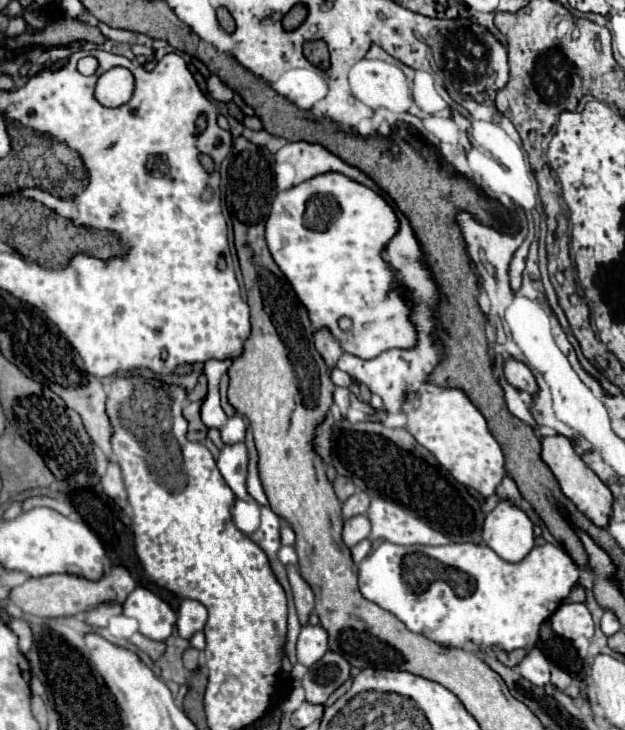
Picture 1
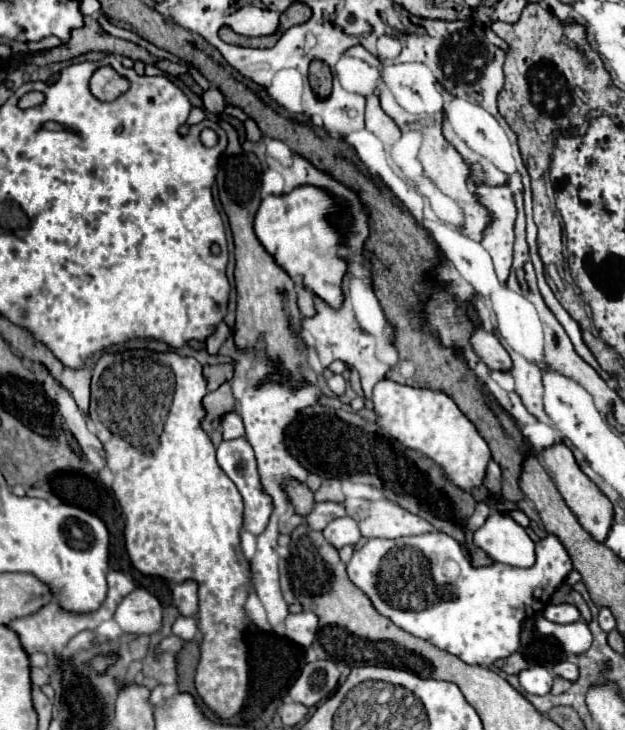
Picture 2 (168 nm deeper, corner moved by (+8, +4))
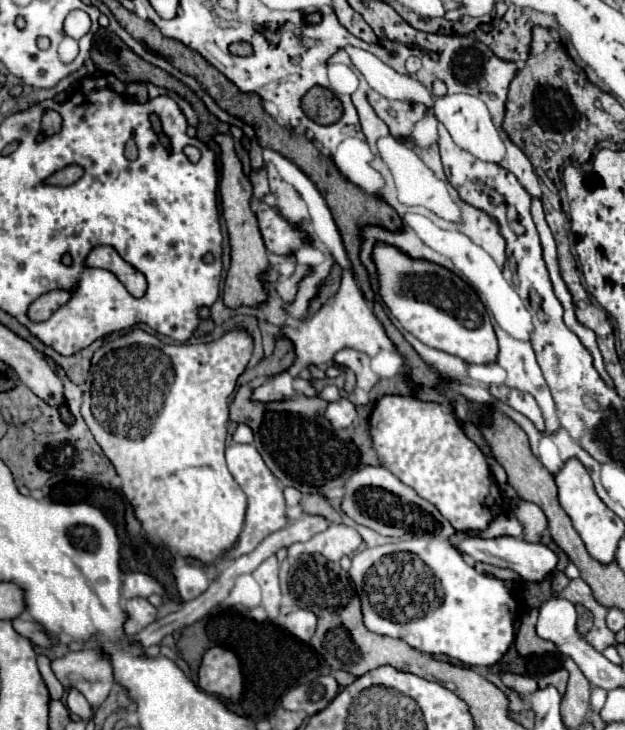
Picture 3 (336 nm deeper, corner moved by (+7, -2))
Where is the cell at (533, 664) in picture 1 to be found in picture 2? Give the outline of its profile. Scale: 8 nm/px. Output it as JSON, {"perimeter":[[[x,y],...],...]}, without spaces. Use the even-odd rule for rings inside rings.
{"perimeter":[[[531,666],[523,672],[519,672],[519,682],[525,692],[545,696],[545,694],[549,694],[549,690],[553,686],[553,676],[549,674],[549,670],[545,666]]]}

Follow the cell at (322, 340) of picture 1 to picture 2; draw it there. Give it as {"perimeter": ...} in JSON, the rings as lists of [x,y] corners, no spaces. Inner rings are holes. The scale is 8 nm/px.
{"perimeter":[[[297,286],[297,306],[301,310],[303,316],[313,316],[315,308],[313,308],[313,292],[305,286]]]}

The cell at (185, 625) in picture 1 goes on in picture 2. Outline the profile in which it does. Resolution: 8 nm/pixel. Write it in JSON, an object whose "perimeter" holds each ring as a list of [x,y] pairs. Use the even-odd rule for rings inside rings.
{"perimeter":[[[185,580],[185,582],[179,582],[175,584],[173,588],[173,600],[175,600],[175,606],[179,608],[179,612],[183,616],[191,616],[197,612],[197,582],[195,580]]]}

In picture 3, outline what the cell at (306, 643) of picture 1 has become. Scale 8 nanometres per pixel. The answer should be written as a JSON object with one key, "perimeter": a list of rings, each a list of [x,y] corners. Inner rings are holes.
{"perimeter":[[[292,610],[284,616],[284,628],[302,642],[310,642],[316,632],[316,616],[310,610]]]}

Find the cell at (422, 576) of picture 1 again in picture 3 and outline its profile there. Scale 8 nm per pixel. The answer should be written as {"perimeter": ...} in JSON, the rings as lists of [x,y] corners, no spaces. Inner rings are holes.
{"perimeter":[[[412,538],[398,544],[366,548],[354,554],[350,578],[356,584],[364,624],[370,632],[400,638],[420,652],[448,656],[472,668],[498,664],[514,642],[516,616],[528,612],[528,604],[522,600],[520,580],[500,580],[478,574],[444,538]]]}

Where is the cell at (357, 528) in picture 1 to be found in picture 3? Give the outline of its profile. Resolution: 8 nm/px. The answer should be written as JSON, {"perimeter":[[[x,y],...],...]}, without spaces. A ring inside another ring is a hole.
{"perimeter":[[[330,524],[324,532],[316,534],[304,544],[292,544],[288,548],[288,556],[300,556],[300,554],[314,554],[320,552],[324,558],[338,562],[342,556],[348,556],[358,550],[362,544],[362,538],[356,530],[344,524]]]}

